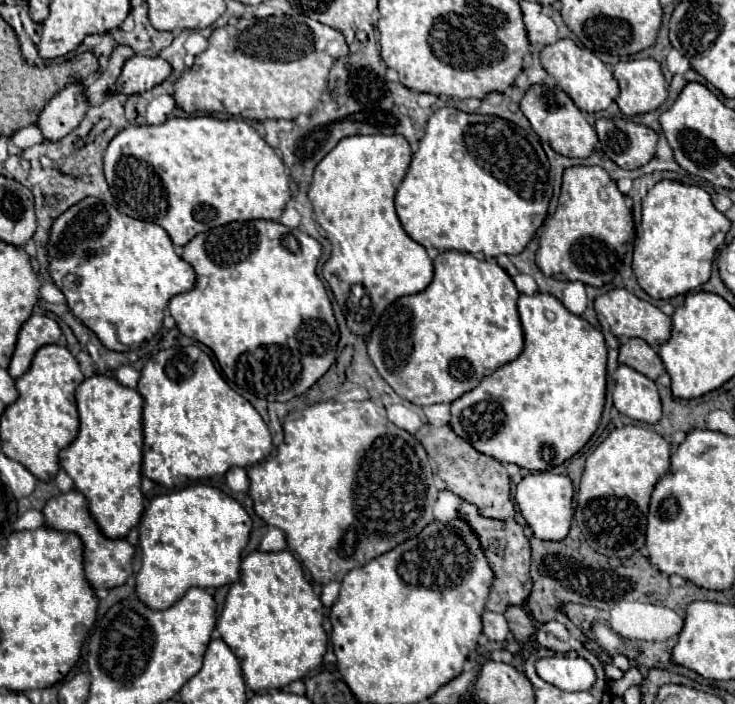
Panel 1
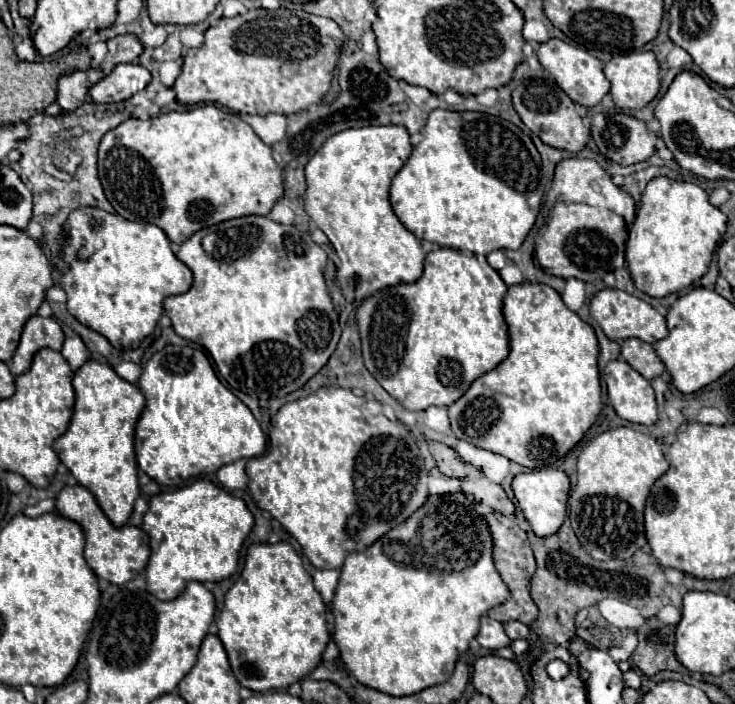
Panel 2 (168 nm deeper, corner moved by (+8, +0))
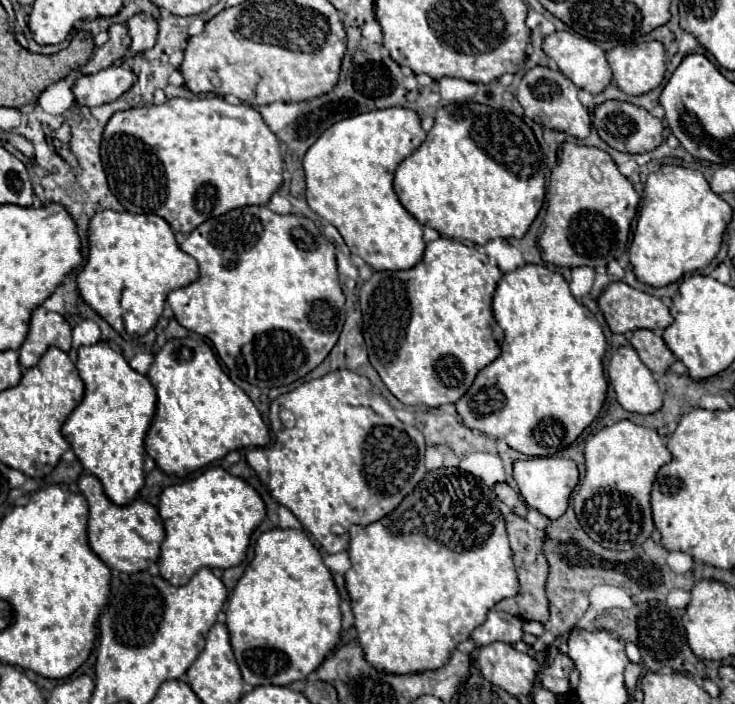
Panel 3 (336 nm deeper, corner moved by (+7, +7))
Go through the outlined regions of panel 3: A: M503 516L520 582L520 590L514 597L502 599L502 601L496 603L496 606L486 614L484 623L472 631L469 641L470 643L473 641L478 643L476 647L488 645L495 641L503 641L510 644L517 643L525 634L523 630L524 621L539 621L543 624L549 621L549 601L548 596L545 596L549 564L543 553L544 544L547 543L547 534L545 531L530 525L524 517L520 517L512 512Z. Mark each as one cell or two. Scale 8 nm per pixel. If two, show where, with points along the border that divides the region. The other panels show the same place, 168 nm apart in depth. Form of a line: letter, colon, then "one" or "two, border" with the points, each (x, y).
A: two, border (493, 609), (496, 608), (514, 614), (522, 622)

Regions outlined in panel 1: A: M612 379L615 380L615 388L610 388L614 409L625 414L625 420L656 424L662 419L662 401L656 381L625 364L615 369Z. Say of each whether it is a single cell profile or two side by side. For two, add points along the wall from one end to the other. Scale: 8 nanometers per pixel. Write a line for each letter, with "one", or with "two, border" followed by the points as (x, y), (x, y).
A: one

